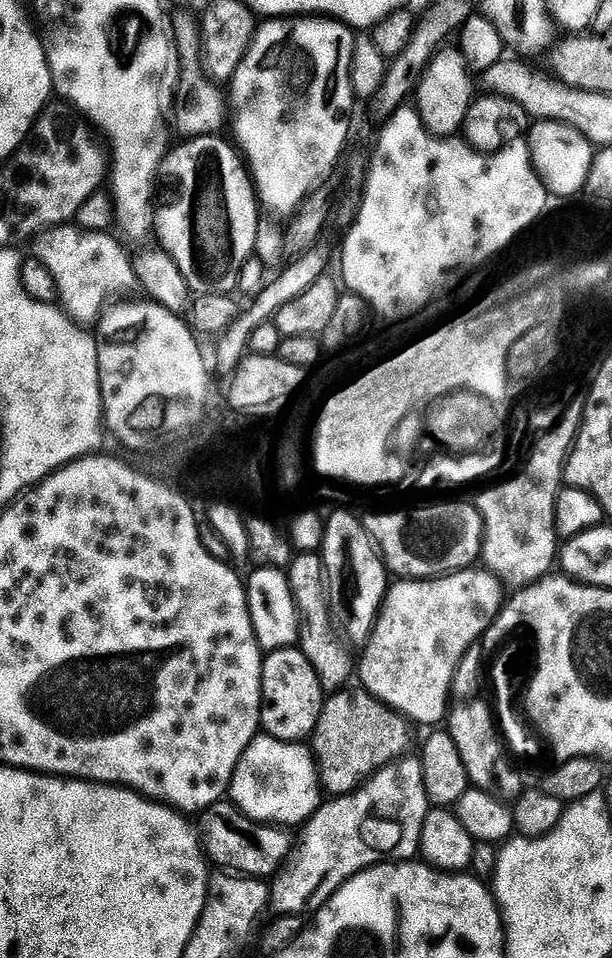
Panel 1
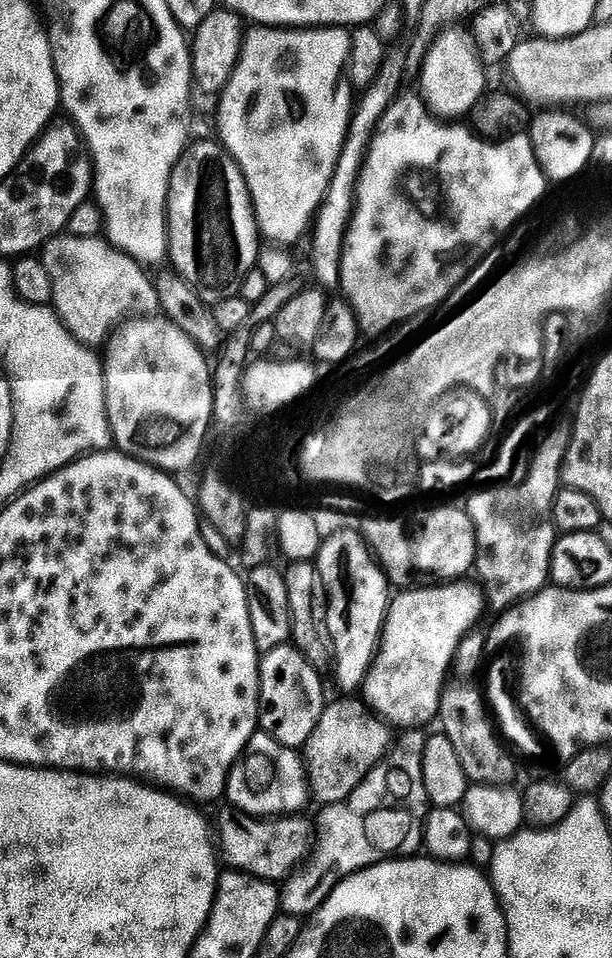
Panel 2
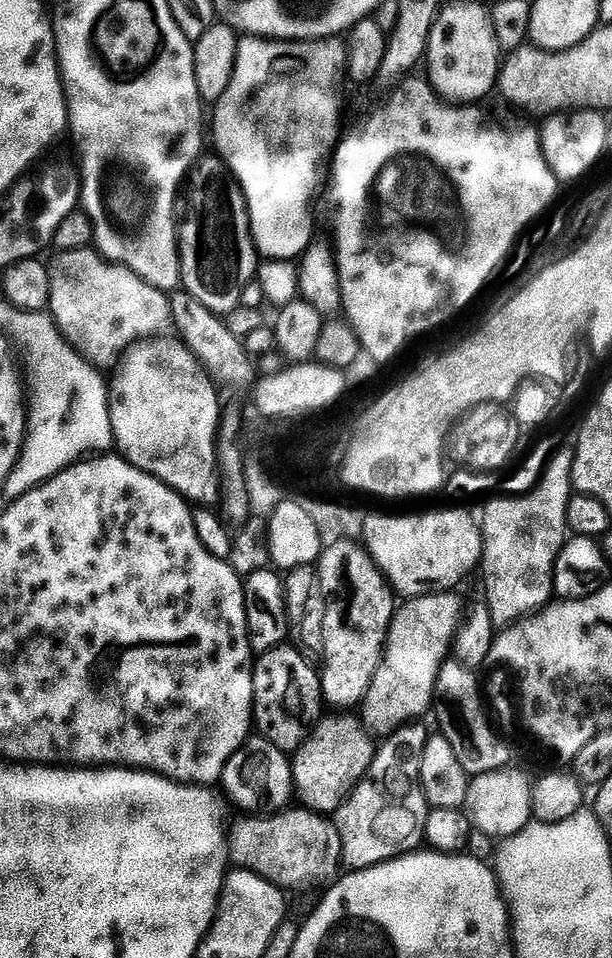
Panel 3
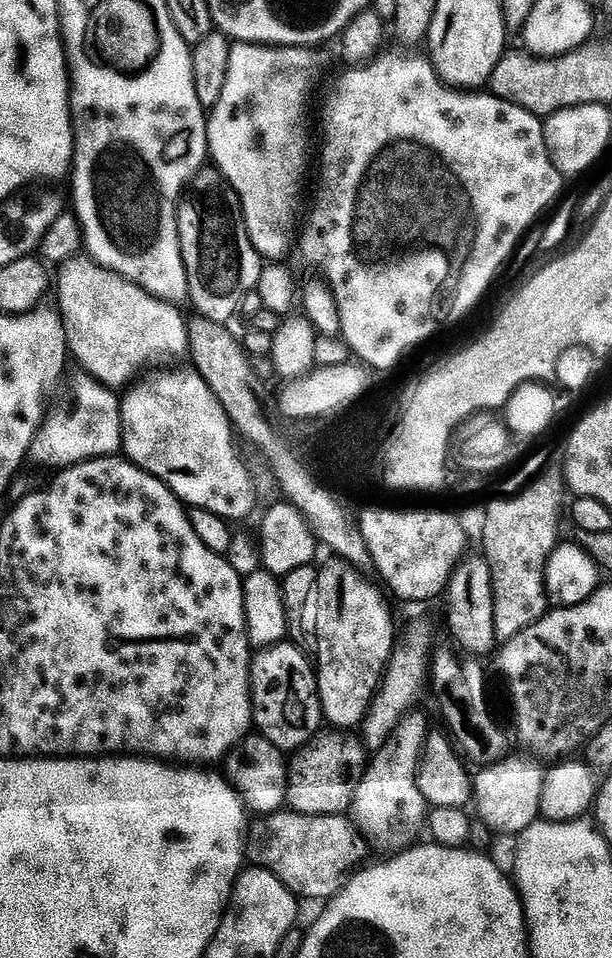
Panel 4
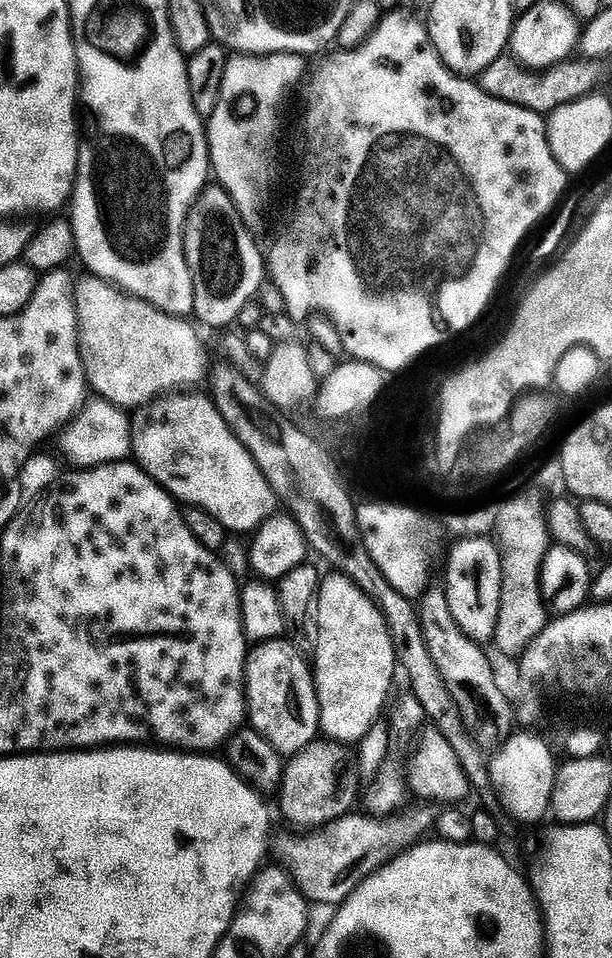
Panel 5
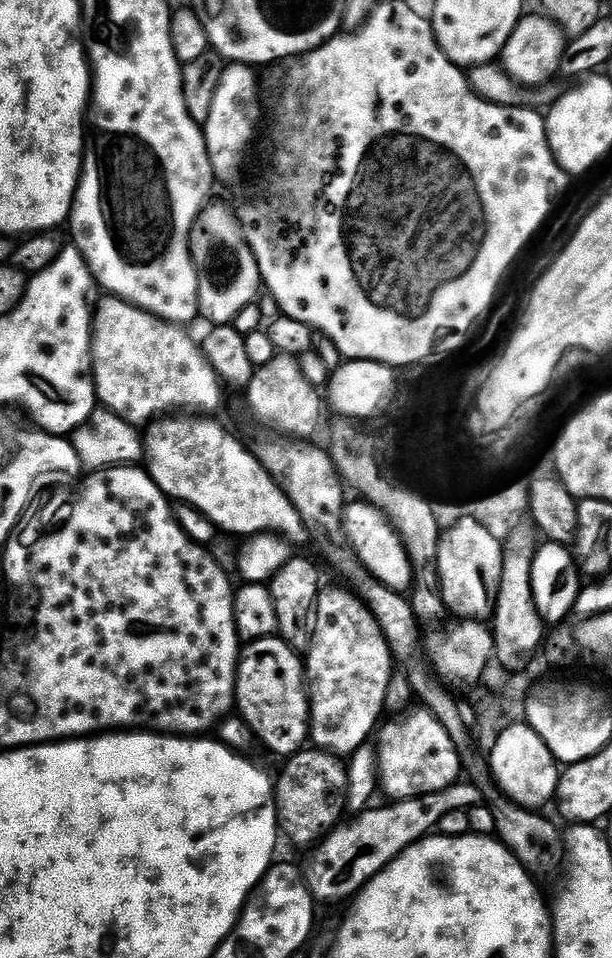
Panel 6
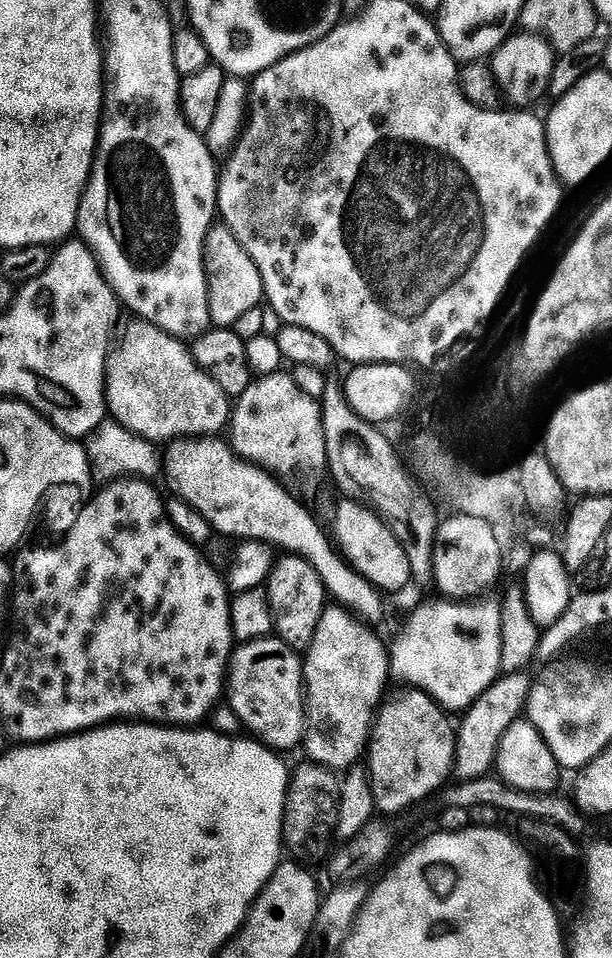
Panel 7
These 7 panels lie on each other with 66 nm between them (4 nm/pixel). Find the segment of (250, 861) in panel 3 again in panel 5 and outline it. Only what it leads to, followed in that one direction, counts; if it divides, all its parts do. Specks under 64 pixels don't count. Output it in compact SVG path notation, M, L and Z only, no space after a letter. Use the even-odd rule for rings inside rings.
M420 806L424 808L416 808L413 812L408 812L405 816L396 816L400 814L392 814L387 818L373 818L368 816L356 816L357 814L349 814L341 818L341 820L335 820L329 824L323 824L318 828L314 828L305 831L302 835L305 836L280 836L275 837L274 840L274 856L278 859L279 867L283 868L287 872L288 877L292 879L293 884L296 885L296 889L304 895L304 899L316 904L332 904L331 906L339 906L348 899L348 895L353 890L353 885L340 884L340 879L347 874L351 868L356 868L363 862L367 856L372 856L373 869L383 868L389 860L396 859L397 856L402 855L408 851L409 848L415 848L417 844L421 843L425 839L424 836L427 832L433 831L436 822L436 812L431 807Z

